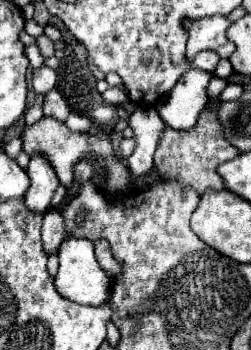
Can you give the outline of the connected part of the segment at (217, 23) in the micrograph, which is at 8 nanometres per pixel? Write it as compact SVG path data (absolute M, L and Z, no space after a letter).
M210 16L200 20L184 20L184 28L188 32L188 56L194 56L202 50L214 50L220 58L230 58L234 52L234 42L228 40L226 28L230 20L224 16Z

